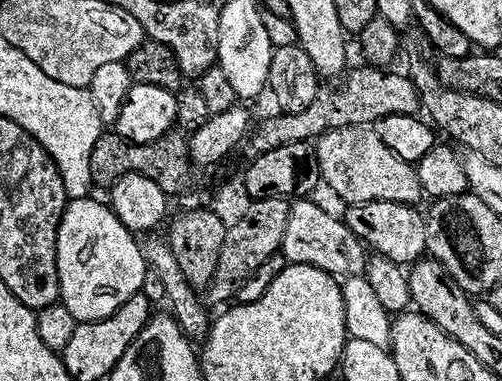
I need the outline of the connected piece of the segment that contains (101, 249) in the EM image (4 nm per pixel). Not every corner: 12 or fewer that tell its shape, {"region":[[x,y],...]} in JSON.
{"region":[[97,197],[57,242],[61,302],[78,323],[142,294],[138,236]]}

